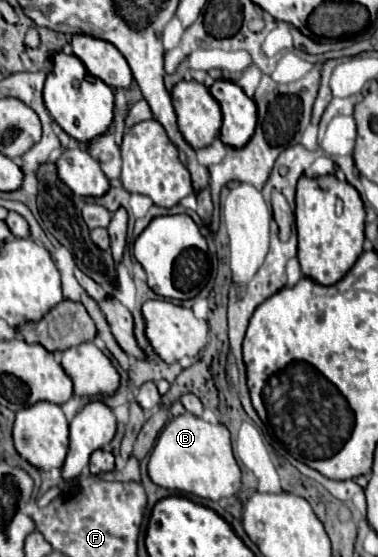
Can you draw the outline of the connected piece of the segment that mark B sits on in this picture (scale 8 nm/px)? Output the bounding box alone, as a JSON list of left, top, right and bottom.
[149,413,241,501]

